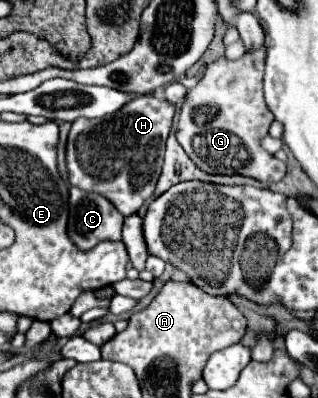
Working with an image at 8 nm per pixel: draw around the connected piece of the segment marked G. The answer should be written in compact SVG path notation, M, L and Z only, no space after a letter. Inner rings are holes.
M260 46L254 52L242 54L238 60L228 60L226 56L218 58L212 62L204 74L204 78L194 86L188 94L186 100L180 108L180 120L178 120L178 130L176 138L184 152L190 156L190 160L204 172L208 174L242 174L250 176L258 182L280 182L286 174L286 162L274 158L268 154L262 146L260 140L268 136L268 128L274 120L274 114L264 102L262 96L262 76L264 76L264 62L266 62L266 50Z

